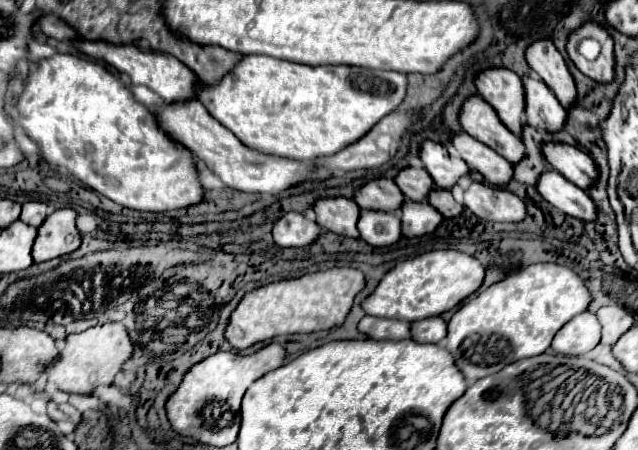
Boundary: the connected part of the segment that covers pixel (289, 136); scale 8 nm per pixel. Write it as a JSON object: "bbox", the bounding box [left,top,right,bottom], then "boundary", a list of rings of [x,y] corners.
{"bbox":[198,55,406,161],"boundary":[[[246,55],[216,85],[204,83],[198,101],[206,111],[230,129],[246,147],[270,153],[274,157],[294,157],[294,161],[312,161],[334,155],[342,147],[364,137],[384,115],[394,111],[406,93],[406,75],[396,71],[362,69],[354,65],[302,65],[278,61],[268,55]]]}

